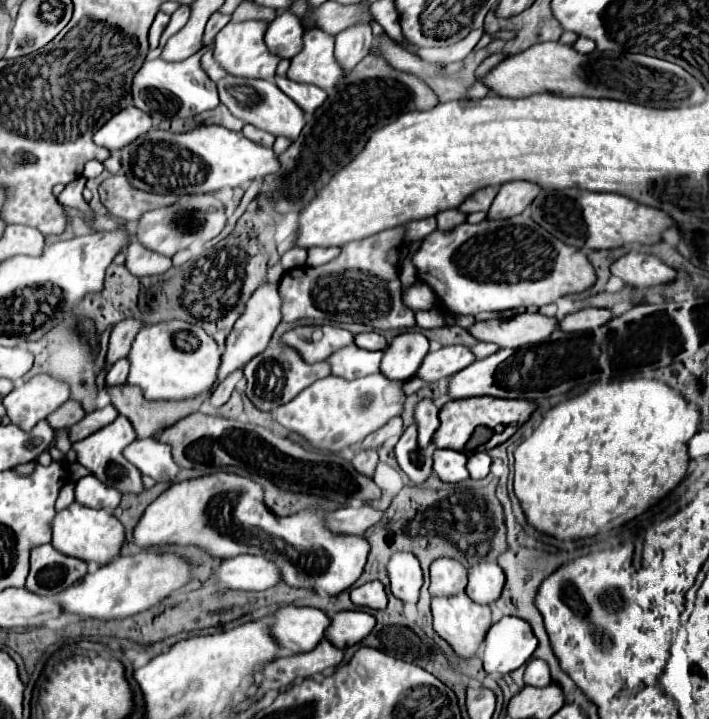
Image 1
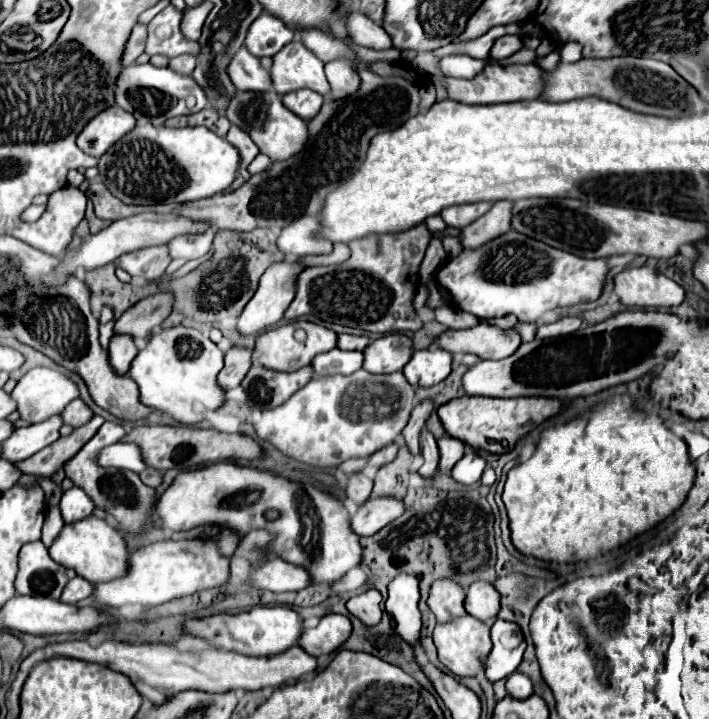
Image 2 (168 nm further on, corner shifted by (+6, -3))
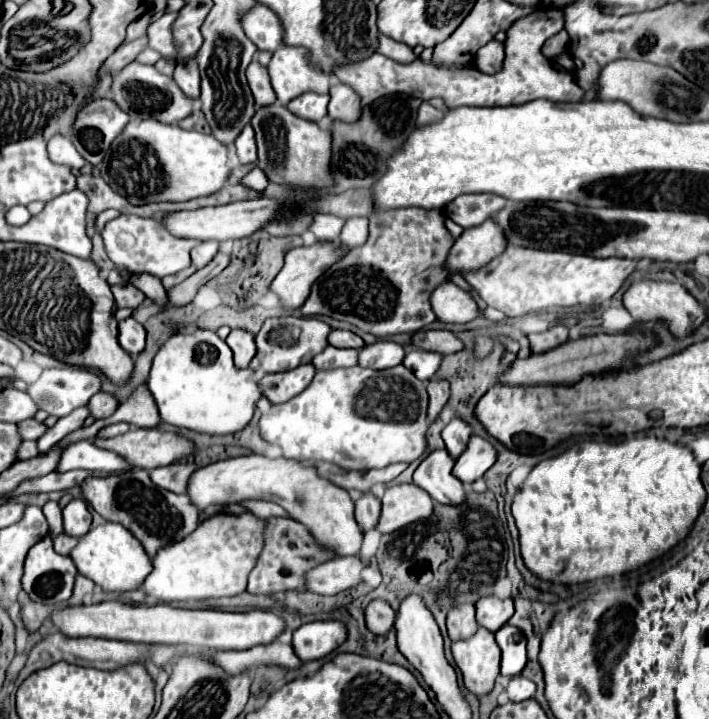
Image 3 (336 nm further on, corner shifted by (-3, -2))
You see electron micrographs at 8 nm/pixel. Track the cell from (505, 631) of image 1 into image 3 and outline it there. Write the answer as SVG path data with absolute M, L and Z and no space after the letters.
M505 625L495 633L495 641L501 647L501 675L519 675L527 663L523 633L517 627Z

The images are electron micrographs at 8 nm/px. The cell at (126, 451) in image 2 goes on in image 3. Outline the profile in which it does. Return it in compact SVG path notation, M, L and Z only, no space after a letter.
M85 439L63 449L63 455L55 467L55 473L65 473L71 469L119 471L119 469L131 469L131 465L125 459L119 459L119 455L99 449L89 439Z

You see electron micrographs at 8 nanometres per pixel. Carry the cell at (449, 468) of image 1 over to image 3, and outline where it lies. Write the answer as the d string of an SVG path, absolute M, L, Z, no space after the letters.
M455 415L449 421L449 425L443 429L441 435L443 435L443 441L445 441L447 451L451 453L453 459L457 459L463 453L463 449L467 447L467 439L471 437L471 427L461 417Z

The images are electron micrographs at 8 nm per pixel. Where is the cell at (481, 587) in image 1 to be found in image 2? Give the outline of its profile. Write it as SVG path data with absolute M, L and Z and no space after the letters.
M478 580L468 588L464 608L478 620L486 622L500 612L500 594L490 582Z

